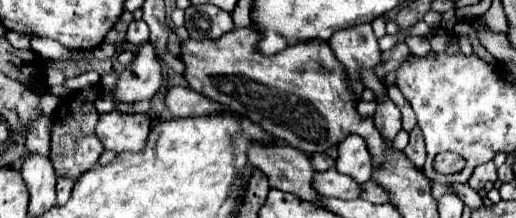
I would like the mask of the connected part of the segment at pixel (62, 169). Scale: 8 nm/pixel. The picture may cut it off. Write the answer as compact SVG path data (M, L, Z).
M87 85L83 89L77 89L69 93L69 97L63 97L59 103L57 113L53 115L51 123L51 161L59 177L69 177L77 179L81 177L87 169L91 169L97 159L103 153L103 145L99 137L95 135L95 123L97 123L97 109L95 101L99 97L99 87L97 85Z

